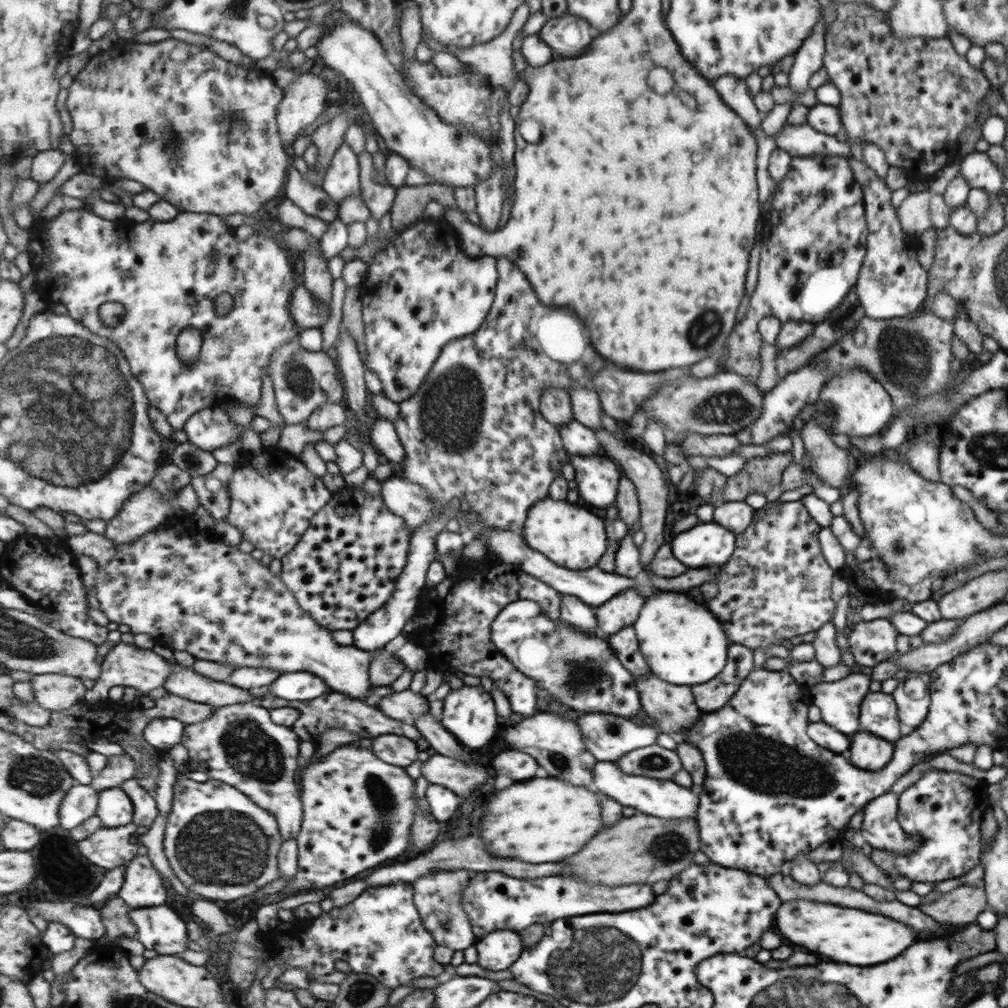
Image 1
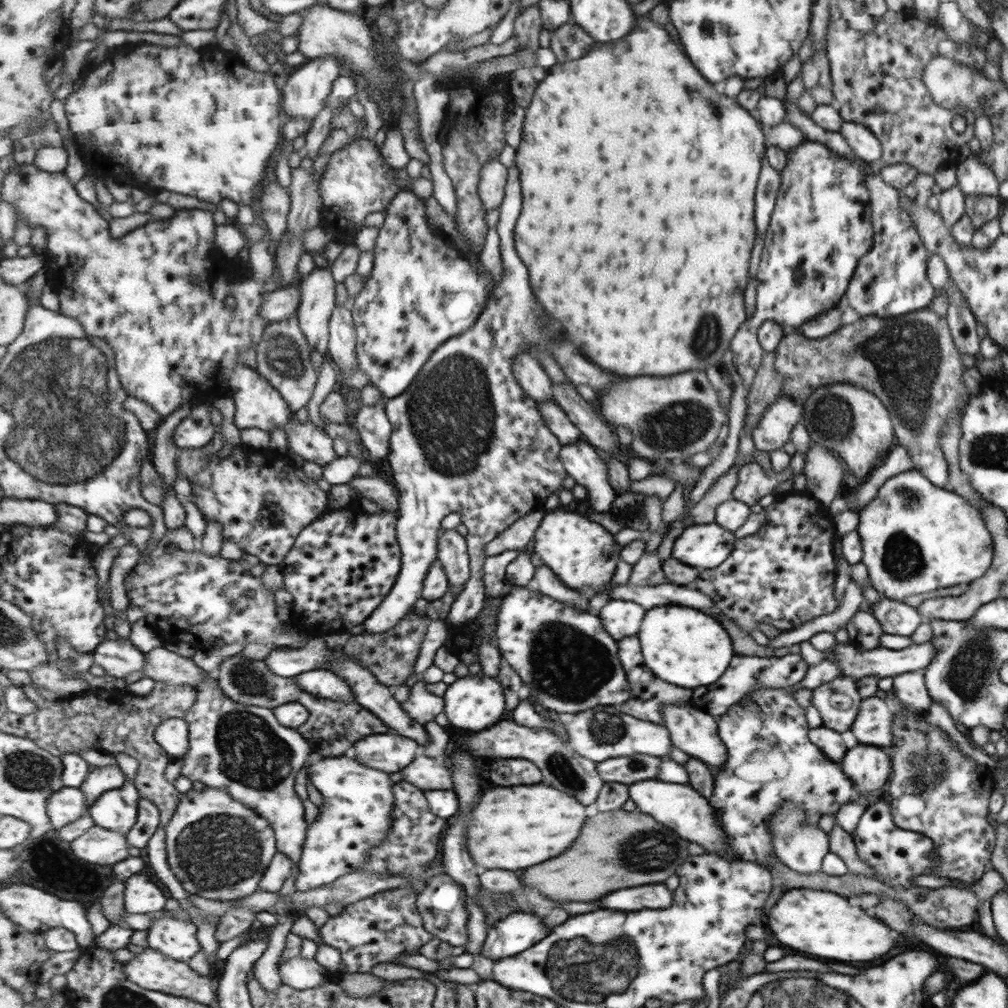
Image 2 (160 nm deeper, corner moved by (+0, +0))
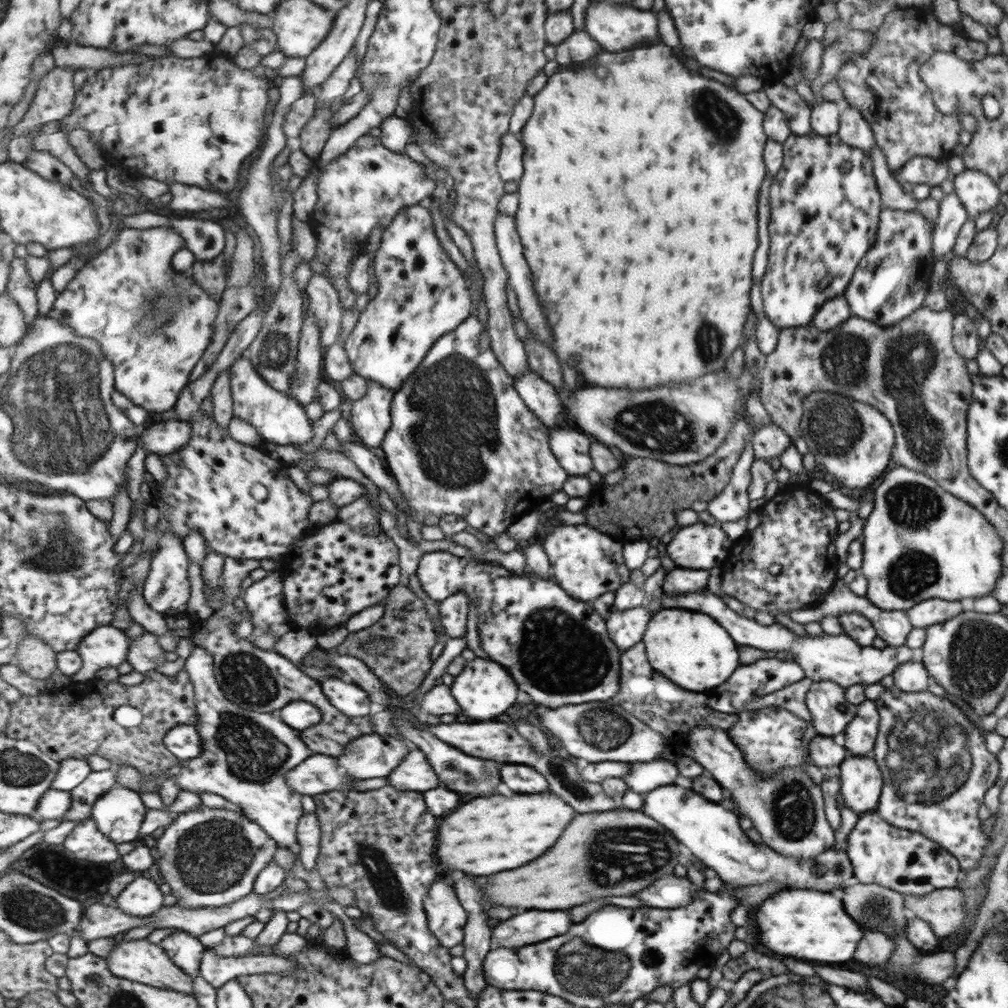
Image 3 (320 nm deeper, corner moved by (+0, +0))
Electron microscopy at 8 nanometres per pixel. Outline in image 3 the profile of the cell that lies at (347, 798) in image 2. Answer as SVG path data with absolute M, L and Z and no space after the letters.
M316 754L311 758L306 759L305 762L298 764L293 770L287 773L287 781L291 784L291 789L299 793L299 795L307 795L311 798L316 795L321 795L329 792L357 792L354 789L350 789L351 782L357 781L355 777L351 777L351 774L342 768L338 764L337 758L326 756L323 754Z

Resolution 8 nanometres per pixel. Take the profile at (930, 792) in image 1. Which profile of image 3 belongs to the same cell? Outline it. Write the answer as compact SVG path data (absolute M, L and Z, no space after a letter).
M895 686L888 687L875 703L878 704L881 723L871 758L874 758L879 768L887 771L887 784L883 786L876 813L895 828L917 832L936 842L957 860L961 874L973 871L982 862L989 846L987 836L981 832L977 808L985 790L997 782L999 772L995 754L986 749L985 733L979 724L975 724L975 720L971 720L971 712L967 712L965 704L961 708L955 698L947 696L947 699L940 699L927 689L903 692Z

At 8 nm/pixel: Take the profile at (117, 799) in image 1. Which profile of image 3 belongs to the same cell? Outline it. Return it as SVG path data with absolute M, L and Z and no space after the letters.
M116 786L95 803L92 819L97 822L99 830L117 844L121 842L137 844L140 842L141 830L147 813L148 808L141 800L139 792L131 788Z

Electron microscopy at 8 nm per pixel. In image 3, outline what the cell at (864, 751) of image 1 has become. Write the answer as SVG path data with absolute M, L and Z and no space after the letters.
M847 757L839 764L839 794L843 804L858 816L873 810L881 790L881 772L874 758Z

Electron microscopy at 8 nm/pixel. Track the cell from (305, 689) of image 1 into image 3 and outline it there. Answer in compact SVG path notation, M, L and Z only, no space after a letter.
M325 678L320 683L329 696L329 700L347 716L369 716L371 714L370 694L367 694L361 686L350 682L347 678Z

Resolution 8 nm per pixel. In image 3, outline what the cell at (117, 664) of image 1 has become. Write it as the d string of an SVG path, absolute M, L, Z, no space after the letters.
M105 625L87 635L76 651L82 656L83 668L71 677L71 682L84 683L95 679L97 670L107 666L116 668L129 660L130 637L125 630Z

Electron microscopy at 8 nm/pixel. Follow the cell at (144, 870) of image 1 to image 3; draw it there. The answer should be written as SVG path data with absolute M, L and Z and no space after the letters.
M138 876L115 901L125 914L129 916L140 916L145 918L159 912L163 906L165 894L161 892L159 884L155 884L149 877Z

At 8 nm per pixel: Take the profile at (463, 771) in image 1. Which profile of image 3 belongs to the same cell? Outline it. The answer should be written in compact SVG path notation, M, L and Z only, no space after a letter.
M415 748L390 773L388 785L395 789L426 794L439 786L438 773L431 768L430 760L421 750Z

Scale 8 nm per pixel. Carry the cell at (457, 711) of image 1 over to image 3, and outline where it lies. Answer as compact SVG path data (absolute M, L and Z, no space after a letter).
M477 657L468 661L463 670L454 677L450 685L453 696L461 704L461 712L464 716L471 716L475 720L493 720L495 716L505 714L517 700L520 692L519 685L511 676L506 666L493 659Z

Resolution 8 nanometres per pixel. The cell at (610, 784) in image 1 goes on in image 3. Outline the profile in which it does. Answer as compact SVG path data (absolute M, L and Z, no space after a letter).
M676 785L659 786L643 794L642 798L643 814L668 829L679 844L688 848L723 882L743 887L761 882L779 882L787 888L819 888L819 892L831 892L833 888L842 888L844 881L854 874L846 852L831 849L819 855L819 860L795 860L789 856L779 856L763 844L753 843L742 832L744 824L739 822L735 812L731 812L723 803L709 801L690 789Z

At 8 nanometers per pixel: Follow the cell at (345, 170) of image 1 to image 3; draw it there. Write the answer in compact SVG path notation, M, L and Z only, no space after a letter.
M371 135L362 136L357 142L334 161L326 164L324 173L318 178L319 200L316 204L311 223L315 228L317 241L317 260L327 265L331 277L335 279L333 285L340 294L343 309L356 306L357 293L350 286L350 275L354 269L355 260L365 252L369 244L371 233L376 228L386 229L404 208L426 203L437 188L435 179L427 174L428 165L415 162L406 153L396 153L382 143L380 137Z

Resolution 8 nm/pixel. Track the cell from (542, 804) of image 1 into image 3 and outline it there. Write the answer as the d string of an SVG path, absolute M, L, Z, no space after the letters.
M545 792L545 794L517 794L517 796L491 796L491 798L477 798L471 804L461 806L457 812L443 818L439 824L439 864L445 870L461 870L475 876L491 876L503 870L513 870L531 860L543 856L563 834L563 830L573 820L575 810L559 796Z

